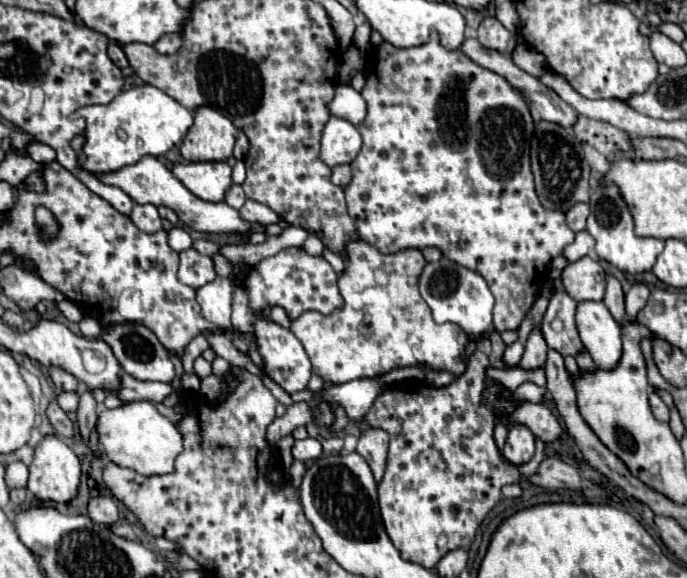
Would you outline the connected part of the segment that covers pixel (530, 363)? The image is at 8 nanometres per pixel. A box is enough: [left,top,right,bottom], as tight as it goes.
[519,325,547,369]

